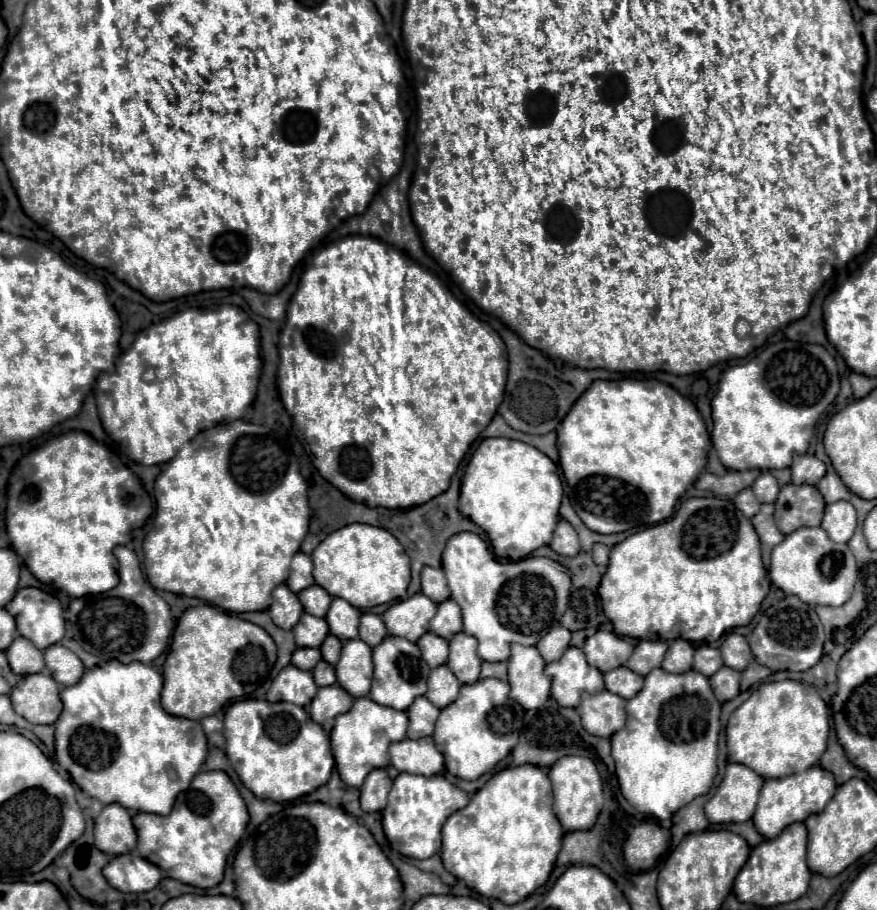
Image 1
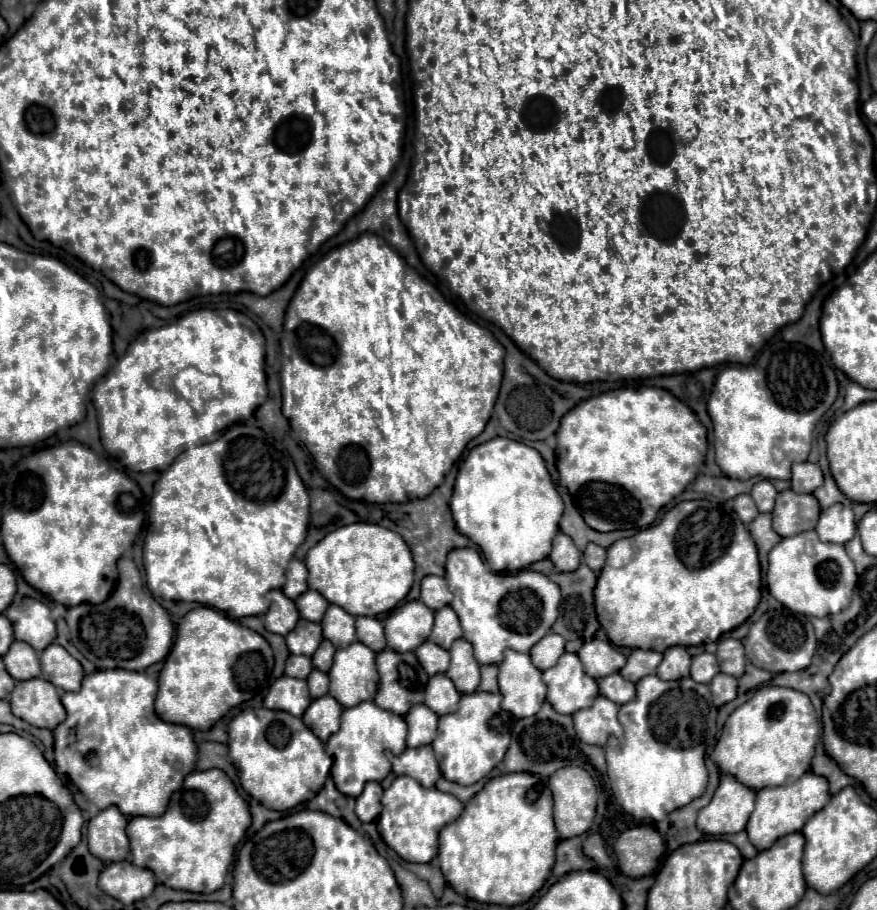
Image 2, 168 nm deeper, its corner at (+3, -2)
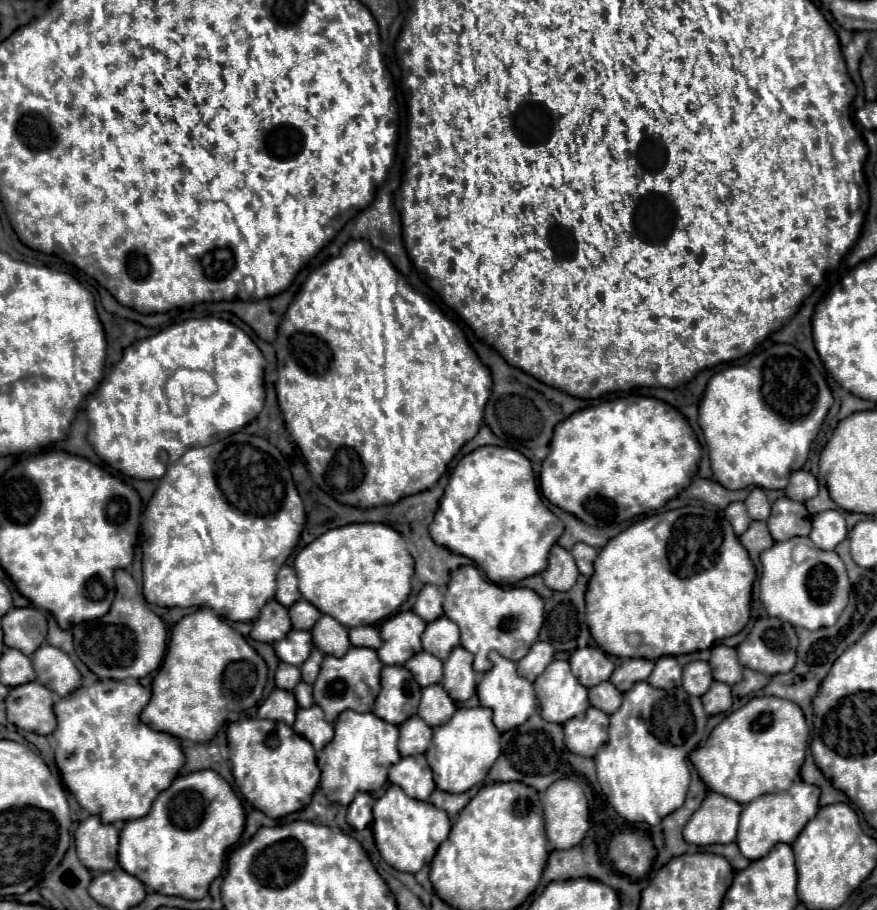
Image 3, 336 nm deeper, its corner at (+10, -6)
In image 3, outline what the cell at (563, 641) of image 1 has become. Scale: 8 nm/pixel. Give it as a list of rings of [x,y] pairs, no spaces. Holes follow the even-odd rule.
[[[534,642],[532,648],[528,650],[528,654],[516,662],[518,666],[518,674],[524,676],[526,680],[534,682],[536,676],[540,676],[544,672],[544,668],[554,660],[554,648],[548,642]]]

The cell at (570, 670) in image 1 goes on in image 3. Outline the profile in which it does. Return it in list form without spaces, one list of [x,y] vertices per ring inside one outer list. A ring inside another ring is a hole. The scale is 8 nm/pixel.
[[[554,660],[536,680],[534,690],[540,700],[542,718],[564,724],[574,716],[582,716],[588,702],[588,688],[584,688],[570,672],[566,660]]]

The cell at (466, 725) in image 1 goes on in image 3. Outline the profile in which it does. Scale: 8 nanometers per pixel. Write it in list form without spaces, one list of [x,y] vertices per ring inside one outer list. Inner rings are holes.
[[[458,708],[448,724],[434,728],[434,736],[426,752],[426,760],[432,768],[436,786],[444,792],[466,792],[474,784],[482,782],[490,766],[500,756],[500,736],[502,734],[492,724],[490,708]]]

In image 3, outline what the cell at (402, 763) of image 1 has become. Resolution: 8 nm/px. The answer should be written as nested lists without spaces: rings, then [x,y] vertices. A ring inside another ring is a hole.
[[[424,754],[406,756],[400,762],[392,764],[388,772],[388,780],[400,786],[408,796],[416,800],[428,800],[428,796],[436,788],[432,780],[432,770],[428,768]]]

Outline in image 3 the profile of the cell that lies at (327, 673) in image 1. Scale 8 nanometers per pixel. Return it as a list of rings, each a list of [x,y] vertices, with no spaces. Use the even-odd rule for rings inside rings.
[[[300,682],[300,684],[292,690],[292,694],[296,696],[296,702],[298,702],[300,708],[310,708],[310,706],[314,704],[314,700],[312,700],[312,684]]]

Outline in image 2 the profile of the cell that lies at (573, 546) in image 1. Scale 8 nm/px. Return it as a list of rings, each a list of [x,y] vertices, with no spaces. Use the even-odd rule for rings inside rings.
[[[559,532],[553,540],[553,550],[549,554],[549,560],[555,564],[559,572],[573,572],[581,564],[581,552],[567,534]]]

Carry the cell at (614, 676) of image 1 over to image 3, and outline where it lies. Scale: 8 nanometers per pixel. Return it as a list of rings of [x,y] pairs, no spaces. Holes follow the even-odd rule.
[[[612,682],[598,684],[596,688],[590,690],[588,698],[594,708],[600,708],[606,714],[616,712],[616,708],[620,708],[620,704],[622,704],[622,692]]]

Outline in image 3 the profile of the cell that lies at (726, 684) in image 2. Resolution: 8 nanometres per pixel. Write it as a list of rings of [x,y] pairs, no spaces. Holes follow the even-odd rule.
[[[712,682],[712,688],[708,688],[708,692],[702,696],[702,704],[708,716],[726,712],[732,706],[730,686],[724,682]]]

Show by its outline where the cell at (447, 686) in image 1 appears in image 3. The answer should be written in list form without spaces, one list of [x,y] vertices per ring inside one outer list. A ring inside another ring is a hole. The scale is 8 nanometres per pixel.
[[[432,684],[422,690],[420,706],[418,706],[418,716],[428,724],[428,726],[440,726],[450,720],[454,714],[456,704],[454,700],[444,692],[440,684]]]

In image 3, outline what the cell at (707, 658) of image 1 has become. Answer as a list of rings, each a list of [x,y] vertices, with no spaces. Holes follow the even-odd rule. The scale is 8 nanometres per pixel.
[[[694,660],[690,664],[684,666],[684,684],[682,688],[692,694],[692,696],[702,696],[708,686],[712,684],[712,668],[708,666],[708,662],[702,660]]]

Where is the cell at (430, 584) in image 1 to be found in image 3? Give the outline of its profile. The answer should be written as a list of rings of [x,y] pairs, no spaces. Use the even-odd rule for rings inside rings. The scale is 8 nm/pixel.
[[[426,584],[414,604],[414,612],[424,620],[432,622],[442,616],[442,590],[434,584]]]

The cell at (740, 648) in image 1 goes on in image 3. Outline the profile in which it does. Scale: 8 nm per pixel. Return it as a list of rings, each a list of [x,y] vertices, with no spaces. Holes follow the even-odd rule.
[[[716,644],[712,648],[710,666],[712,666],[714,680],[718,680],[718,682],[726,682],[726,684],[732,686],[732,684],[742,680],[742,666],[736,658],[736,648]]]

